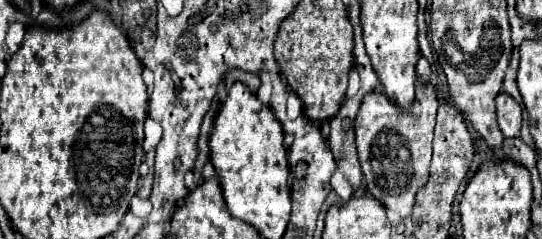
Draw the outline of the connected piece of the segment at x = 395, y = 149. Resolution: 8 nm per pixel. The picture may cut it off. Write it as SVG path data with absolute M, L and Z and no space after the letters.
M418 78L416 100L412 110L400 110L384 94L368 94L354 122L358 160L362 164L368 194L384 208L400 218L408 218L416 200L416 192L426 184L432 160L432 136L436 126L438 98L432 86L424 86Z

